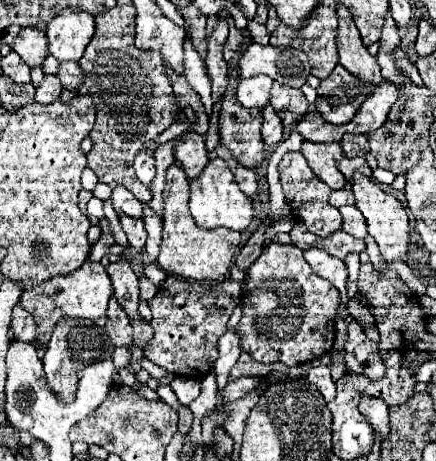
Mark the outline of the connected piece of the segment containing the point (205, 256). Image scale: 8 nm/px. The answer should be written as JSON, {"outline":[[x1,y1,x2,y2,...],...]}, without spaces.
{"outline":[[173,162,167,168,167,184,163,190,163,240,161,240,161,252,157,258,159,268,163,268,167,274,185,278,185,280,223,280,229,276,231,262,239,250,241,234,229,228,215,228,215,230,203,230,195,224,191,212,189,212,189,180,181,168,181,164]]}

